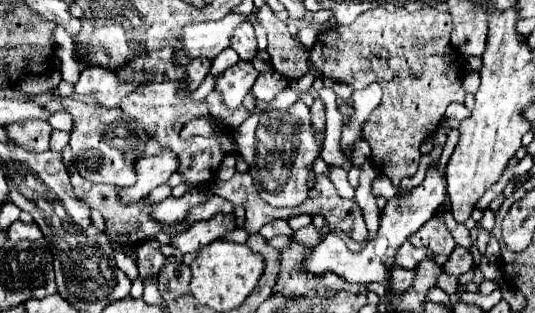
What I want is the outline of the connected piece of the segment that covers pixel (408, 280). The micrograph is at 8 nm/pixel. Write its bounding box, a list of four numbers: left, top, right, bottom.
[392,267,414,293]

